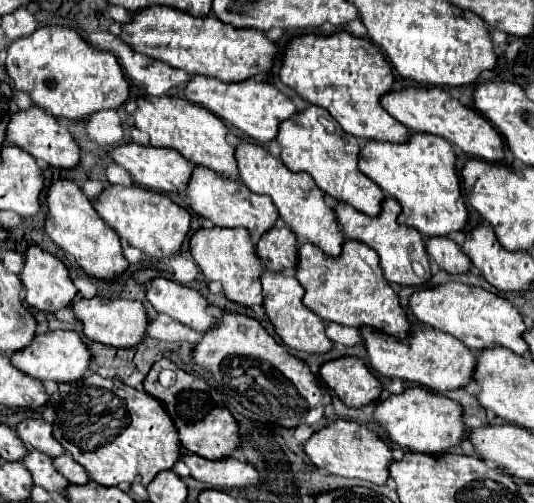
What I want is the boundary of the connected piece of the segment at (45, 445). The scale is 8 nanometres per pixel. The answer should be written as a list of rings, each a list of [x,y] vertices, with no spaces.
[[[30,418],[20,422],[16,432],[28,448],[34,448],[50,458],[58,458],[58,454],[64,454],[60,442],[56,442],[56,438],[52,436],[52,426],[42,418]]]

